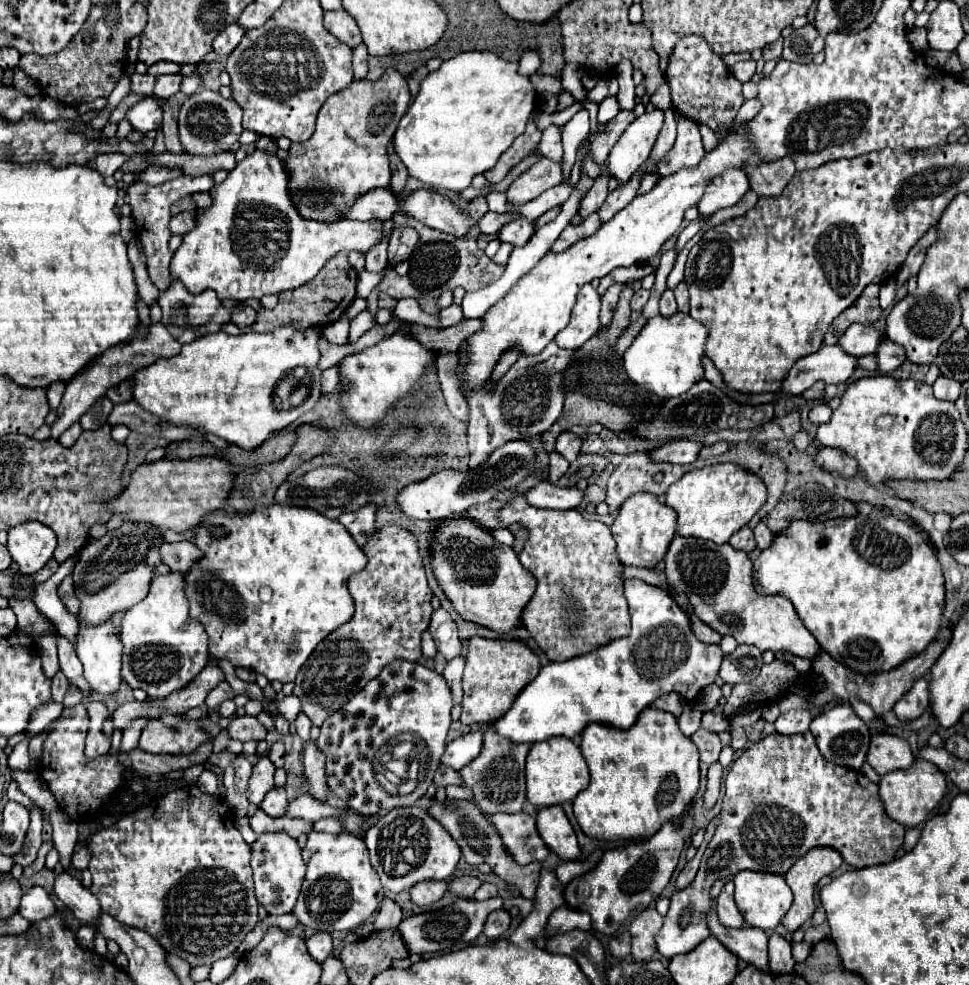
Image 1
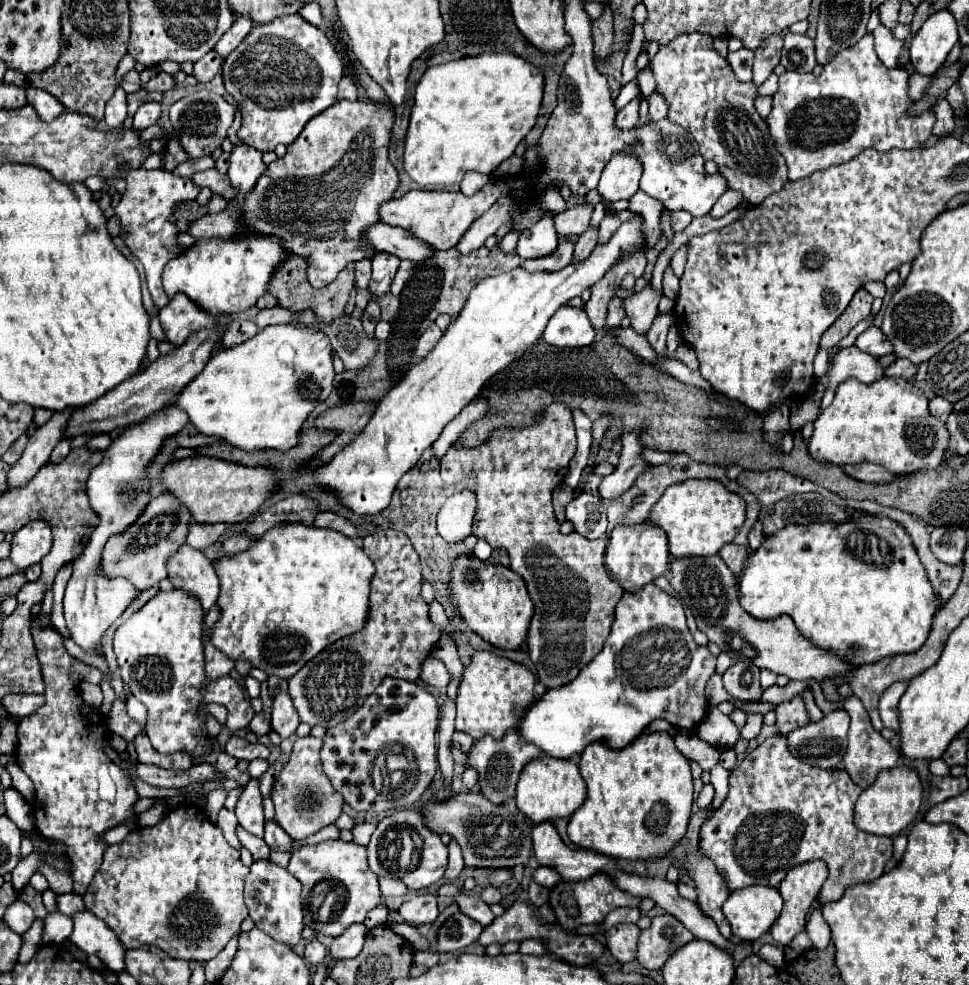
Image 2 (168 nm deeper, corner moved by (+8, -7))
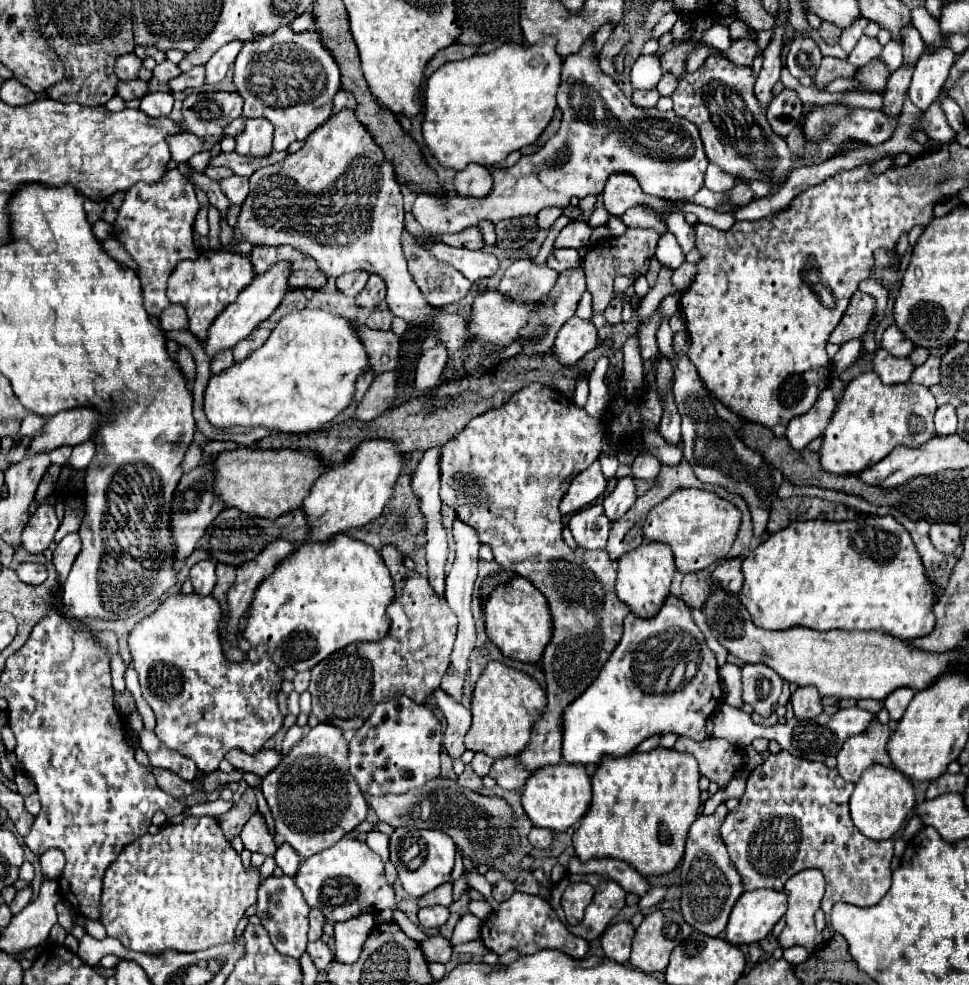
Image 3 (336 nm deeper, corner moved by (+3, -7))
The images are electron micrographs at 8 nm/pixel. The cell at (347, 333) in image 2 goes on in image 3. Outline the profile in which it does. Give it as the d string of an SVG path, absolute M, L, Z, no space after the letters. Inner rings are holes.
M365 324L357 326L363 344L367 346L367 354L371 358L371 368L377 374L383 374L387 370L395 370L399 364L399 352L401 352L401 336L393 334L391 330L369 330Z

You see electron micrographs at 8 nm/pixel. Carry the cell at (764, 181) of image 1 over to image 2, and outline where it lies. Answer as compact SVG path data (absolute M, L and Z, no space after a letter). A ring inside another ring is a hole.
M700 32L682 34L674 38L668 46L662 46L650 66L656 78L656 92L660 92L670 106L670 122L678 122L678 126L690 132L690 136L698 142L704 160L714 160L718 164L718 172L728 180L728 186L732 190L742 192L742 196L750 204L760 204L770 194L782 190L782 186L788 182L788 168L782 154L778 154L774 148L766 122L754 110L754 98L758 88L754 86L754 82L736 80L732 68L714 50L710 36L704 36Z

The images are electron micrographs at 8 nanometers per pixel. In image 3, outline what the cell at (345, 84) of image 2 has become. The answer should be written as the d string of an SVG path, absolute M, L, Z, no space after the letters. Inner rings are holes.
M339 90L339 92L335 94L335 98L333 98L333 114L341 112L343 108L353 110L353 108L355 108L355 98L353 98L351 92L343 92L343 90Z

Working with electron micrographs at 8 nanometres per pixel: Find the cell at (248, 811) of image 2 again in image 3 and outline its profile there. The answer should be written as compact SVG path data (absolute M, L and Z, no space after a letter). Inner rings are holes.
M257 812L241 830L241 842L249 852L261 852L265 856L275 856L275 842L267 830L263 816Z

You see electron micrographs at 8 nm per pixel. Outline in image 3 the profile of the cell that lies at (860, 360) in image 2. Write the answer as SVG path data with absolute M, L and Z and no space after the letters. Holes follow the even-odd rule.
M879 350L873 358L873 370L885 384L899 384L911 378L911 370L915 370L915 364L909 358L895 358L885 350Z

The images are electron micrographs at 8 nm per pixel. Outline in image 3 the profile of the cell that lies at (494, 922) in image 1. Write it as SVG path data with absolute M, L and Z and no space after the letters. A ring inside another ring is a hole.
M515 892L507 902L493 908L489 918L481 924L481 940L495 954L517 950L521 956L535 954L537 950L543 948L553 948L565 952L571 958L583 958L589 948L583 938L573 936L565 928L565 924L561 924L561 920L557 918L557 914L553 912L553 908L545 898L523 894L523 892Z

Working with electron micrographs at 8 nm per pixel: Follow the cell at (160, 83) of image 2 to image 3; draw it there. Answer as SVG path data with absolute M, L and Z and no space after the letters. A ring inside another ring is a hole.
M163 60L163 62L157 64L155 70L153 70L153 76L155 76L159 82L169 82L171 78L177 78L179 74L181 74L179 66L173 64L173 62L169 62L169 60Z

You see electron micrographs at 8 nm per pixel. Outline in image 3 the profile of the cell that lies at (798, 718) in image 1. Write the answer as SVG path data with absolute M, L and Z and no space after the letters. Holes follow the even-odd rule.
M805 686L805 688L797 688L791 696L791 704L795 710L795 716L801 720L811 720L815 718L819 712L823 712L823 704L821 704L821 694L813 688L813 686Z

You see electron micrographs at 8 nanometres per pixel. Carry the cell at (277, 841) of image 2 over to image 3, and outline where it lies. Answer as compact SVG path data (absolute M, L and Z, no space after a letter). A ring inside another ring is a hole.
M283 844L281 848L277 848L275 862L277 862L277 868L281 868L285 876L295 878L297 870L299 870L299 862L301 862L301 858L299 858L299 854L297 854L289 844Z

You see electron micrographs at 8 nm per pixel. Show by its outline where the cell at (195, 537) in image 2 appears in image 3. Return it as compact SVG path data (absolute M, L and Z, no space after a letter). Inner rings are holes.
M225 508L205 530L199 544L209 554L211 560L239 568L243 562L251 562L251 558L255 558L255 554L259 554L259 550L263 550L267 542L275 542L275 538L289 538L291 542L297 542L297 540L305 540L307 534L309 528L303 510L285 514L279 520L267 520L267 518L255 518L251 514L243 514L235 508Z

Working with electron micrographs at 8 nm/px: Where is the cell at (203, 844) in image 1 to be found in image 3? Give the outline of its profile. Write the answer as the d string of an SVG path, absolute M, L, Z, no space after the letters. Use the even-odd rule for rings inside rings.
M189 816L179 824L163 824L157 834L143 834L143 838L133 840L123 848L117 862L107 870L103 880L103 898L101 898L101 924L107 930L107 936L113 936L121 940L121 944L129 950L143 952L143 954L161 954L165 950L177 950L177 952L199 952L207 950L217 944L225 944L235 936L235 928L239 920L243 918L245 910L257 902L257 884L259 884L259 872L257 868L245 870L241 864L239 854L233 850L233 846L225 840L219 824L211 816Z

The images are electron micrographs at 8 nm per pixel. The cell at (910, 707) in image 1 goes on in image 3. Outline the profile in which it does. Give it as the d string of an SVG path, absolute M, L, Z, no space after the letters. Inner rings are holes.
M897 688L895 692L891 692L885 698L885 708L887 708L889 716L893 720L901 720L903 712L907 710L907 704L911 702L913 696L915 696L915 690L911 690L911 688Z

